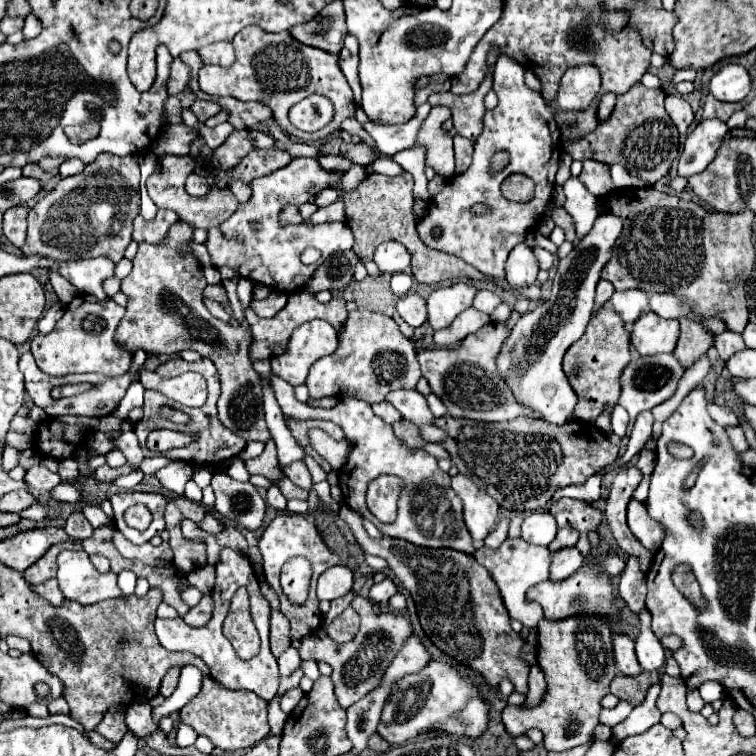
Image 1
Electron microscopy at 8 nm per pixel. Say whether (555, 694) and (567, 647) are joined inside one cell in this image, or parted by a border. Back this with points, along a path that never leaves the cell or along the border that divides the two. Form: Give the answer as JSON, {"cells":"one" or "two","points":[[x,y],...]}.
{"cells":"one","points":[[564,693]]}

